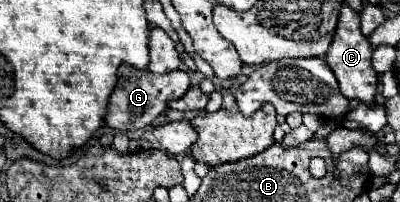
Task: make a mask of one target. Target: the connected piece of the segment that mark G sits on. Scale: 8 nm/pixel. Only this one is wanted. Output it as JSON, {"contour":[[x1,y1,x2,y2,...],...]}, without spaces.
{"contour":[[124,65,120,69,122,73,128,73,126,77,120,79,120,85,114,89,112,97,110,97,110,105,108,105,108,113,106,113,106,125,120,129,120,131,134,131,134,129,144,129,146,125,150,125,158,115,162,115,168,107,170,99,178,99,182,97,188,87,190,87,190,77,184,71,170,71,166,75,156,75,150,71,144,71,146,75,134,75,140,71,130,69,128,65]]}

